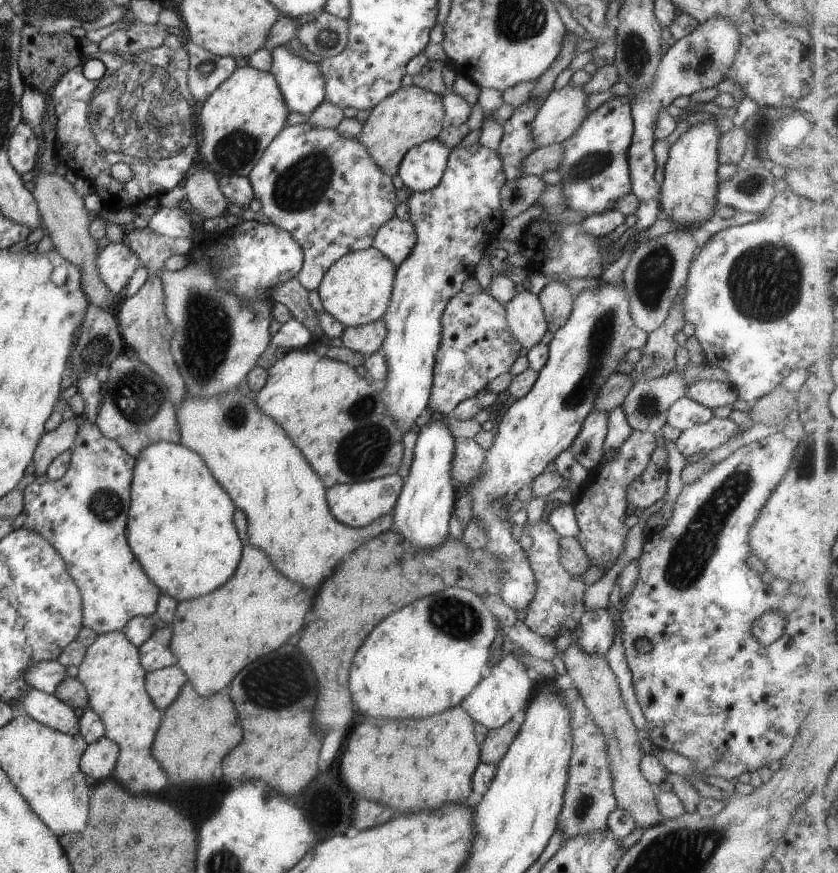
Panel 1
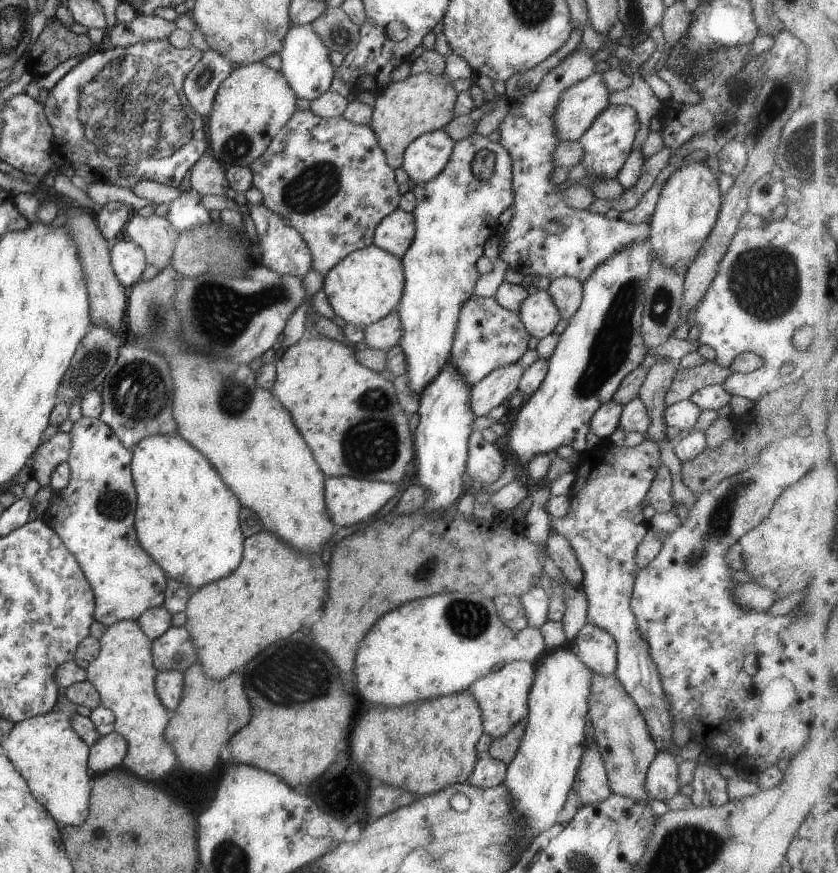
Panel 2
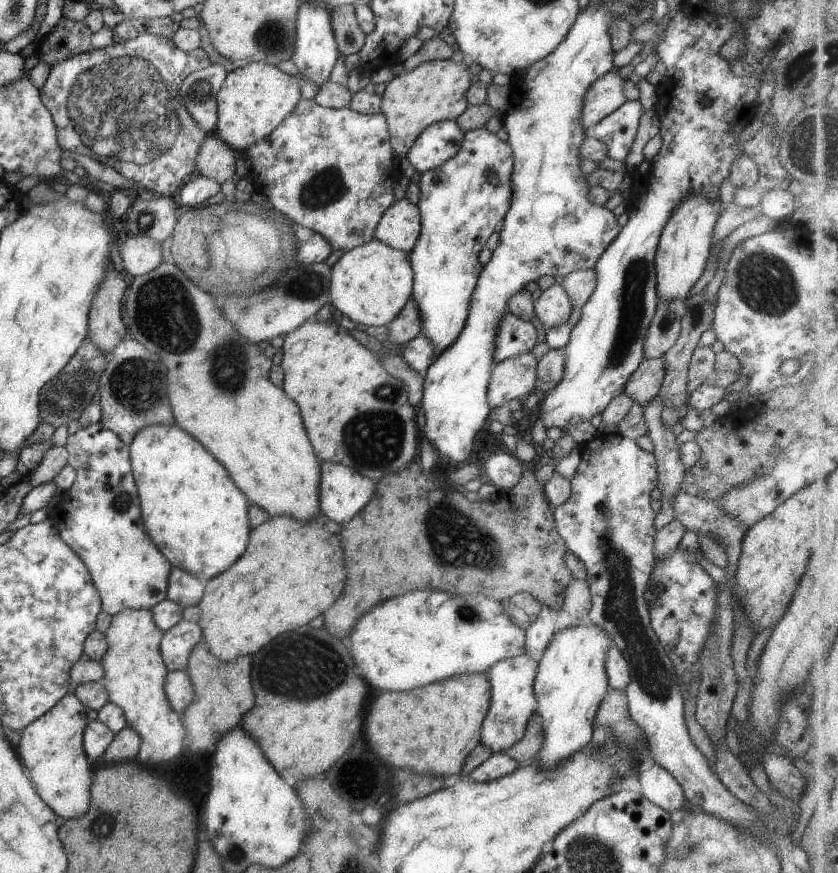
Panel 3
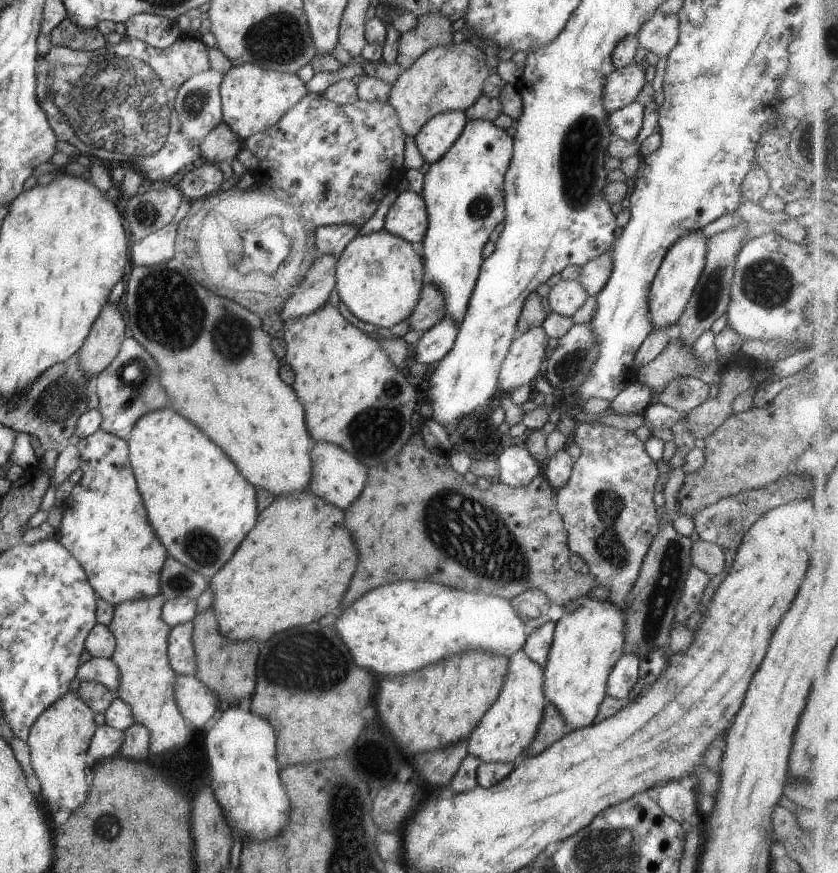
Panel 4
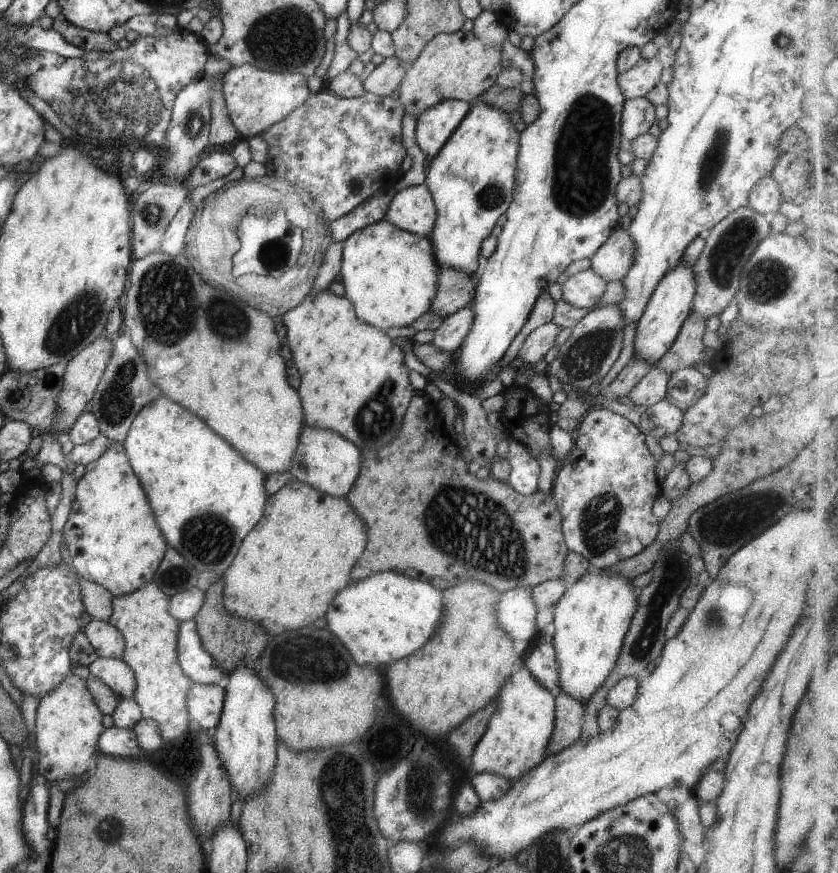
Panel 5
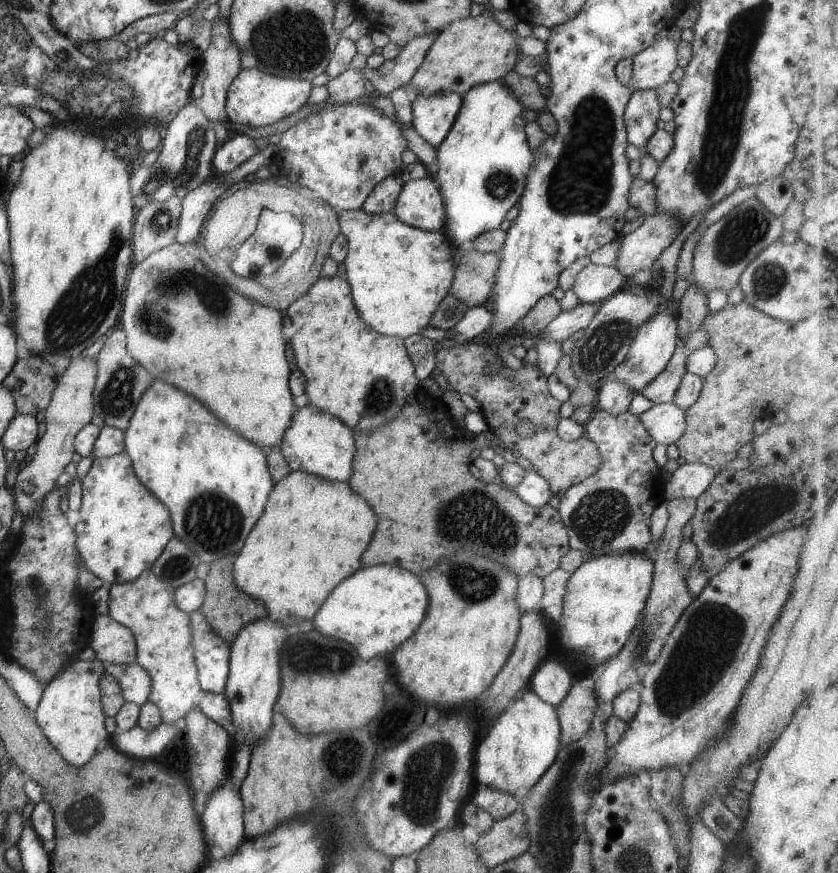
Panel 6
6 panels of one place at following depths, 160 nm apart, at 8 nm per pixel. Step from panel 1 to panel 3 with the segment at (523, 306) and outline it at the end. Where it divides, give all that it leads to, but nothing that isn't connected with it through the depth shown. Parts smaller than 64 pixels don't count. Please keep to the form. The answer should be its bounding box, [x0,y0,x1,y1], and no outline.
[533,284,572,329]

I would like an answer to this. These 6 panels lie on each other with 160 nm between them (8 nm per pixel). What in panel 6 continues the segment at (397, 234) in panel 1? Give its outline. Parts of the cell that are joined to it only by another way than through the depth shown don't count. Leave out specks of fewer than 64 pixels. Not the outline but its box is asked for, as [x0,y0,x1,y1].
[392,173,444,231]

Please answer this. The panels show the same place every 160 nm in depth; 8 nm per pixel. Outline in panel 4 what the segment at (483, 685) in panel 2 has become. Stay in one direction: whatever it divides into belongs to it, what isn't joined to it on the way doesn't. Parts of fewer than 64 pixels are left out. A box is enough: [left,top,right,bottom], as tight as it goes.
[466,649,547,764]

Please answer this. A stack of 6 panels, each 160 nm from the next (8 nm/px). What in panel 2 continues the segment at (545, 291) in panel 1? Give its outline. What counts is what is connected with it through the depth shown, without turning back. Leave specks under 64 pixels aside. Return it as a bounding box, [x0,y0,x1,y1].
[546,276,582,320]

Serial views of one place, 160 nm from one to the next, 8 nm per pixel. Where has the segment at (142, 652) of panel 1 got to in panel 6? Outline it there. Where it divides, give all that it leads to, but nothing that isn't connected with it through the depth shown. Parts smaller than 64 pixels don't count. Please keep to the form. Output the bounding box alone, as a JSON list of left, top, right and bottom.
[189,609,230,694]

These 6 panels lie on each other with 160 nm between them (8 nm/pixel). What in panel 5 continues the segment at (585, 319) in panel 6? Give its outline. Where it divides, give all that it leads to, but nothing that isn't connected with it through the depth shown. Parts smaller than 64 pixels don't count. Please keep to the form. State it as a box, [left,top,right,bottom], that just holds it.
[517,321,562,364]

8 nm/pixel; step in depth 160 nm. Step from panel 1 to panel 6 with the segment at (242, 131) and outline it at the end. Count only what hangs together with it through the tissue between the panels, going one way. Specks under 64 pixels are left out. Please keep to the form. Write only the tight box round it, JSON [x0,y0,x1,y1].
[225,67,311,128]

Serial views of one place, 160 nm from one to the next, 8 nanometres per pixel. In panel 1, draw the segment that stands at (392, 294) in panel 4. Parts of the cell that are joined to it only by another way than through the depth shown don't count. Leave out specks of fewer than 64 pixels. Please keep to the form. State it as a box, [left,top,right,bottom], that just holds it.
[316,247,395,327]

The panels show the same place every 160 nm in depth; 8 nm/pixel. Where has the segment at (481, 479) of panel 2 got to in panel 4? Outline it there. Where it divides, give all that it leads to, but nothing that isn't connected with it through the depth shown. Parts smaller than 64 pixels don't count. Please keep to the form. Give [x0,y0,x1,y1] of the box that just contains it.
[495,445,541,488]

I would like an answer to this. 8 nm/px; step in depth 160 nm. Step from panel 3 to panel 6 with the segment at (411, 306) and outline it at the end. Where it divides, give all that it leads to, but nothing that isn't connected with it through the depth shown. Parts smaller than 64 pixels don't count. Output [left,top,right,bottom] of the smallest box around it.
[448,250,498,308]

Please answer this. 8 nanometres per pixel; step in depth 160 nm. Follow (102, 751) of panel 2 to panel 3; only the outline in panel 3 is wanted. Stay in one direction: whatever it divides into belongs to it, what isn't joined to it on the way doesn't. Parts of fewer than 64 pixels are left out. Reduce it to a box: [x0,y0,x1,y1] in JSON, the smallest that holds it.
[97,725,140,764]

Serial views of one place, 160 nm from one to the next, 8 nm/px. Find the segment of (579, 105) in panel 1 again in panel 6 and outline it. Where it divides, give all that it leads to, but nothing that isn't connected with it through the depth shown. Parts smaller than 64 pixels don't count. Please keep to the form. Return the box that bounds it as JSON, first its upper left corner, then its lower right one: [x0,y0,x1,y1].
[631,37,677,90]

